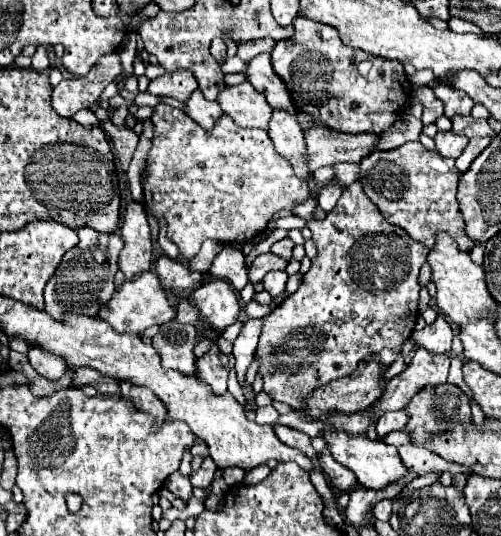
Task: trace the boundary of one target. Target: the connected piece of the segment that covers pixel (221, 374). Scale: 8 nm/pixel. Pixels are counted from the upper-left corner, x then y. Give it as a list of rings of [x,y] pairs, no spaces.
[[[213,346],[207,354],[203,354],[197,360],[197,378],[207,386],[211,386],[213,394],[225,394],[227,374],[229,374],[227,364],[229,364],[229,358],[217,346]]]

